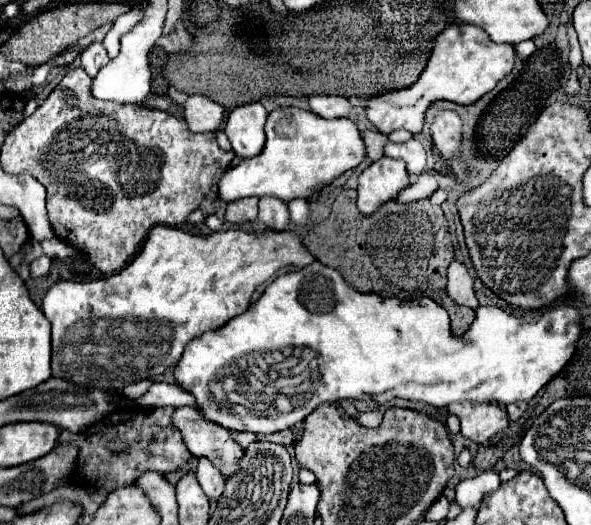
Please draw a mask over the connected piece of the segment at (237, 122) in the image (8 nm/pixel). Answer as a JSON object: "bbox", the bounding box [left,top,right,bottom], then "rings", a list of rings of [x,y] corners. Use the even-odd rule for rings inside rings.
{"bbox":[224,102,266,158],"rings":[[[260,102],[236,106],[234,110],[230,110],[224,132],[232,142],[232,150],[240,158],[252,158],[262,150],[266,142],[264,124],[266,110]]]}

